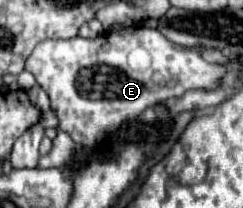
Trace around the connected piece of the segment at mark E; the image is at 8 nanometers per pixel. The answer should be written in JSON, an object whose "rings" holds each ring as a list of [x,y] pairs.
{"rings":[[[134,25],[116,33],[102,33],[96,39],[46,39],[34,47],[32,55],[26,59],[24,69],[30,71],[36,77],[36,83],[48,93],[52,109],[60,119],[60,131],[66,131],[78,147],[96,147],[116,133],[126,121],[136,119],[154,103],[180,97],[190,89],[212,91],[226,75],[224,65],[212,65],[204,61],[198,49],[178,47],[168,39],[162,39],[160,31],[142,25]]]}

